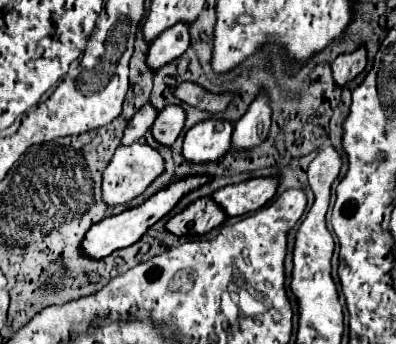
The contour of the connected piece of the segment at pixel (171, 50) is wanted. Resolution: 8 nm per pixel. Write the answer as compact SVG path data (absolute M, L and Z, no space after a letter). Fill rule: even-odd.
M176 23L168 27L160 37L150 45L148 51L148 67L158 69L160 65L166 65L168 61L180 57L190 45L190 25Z

